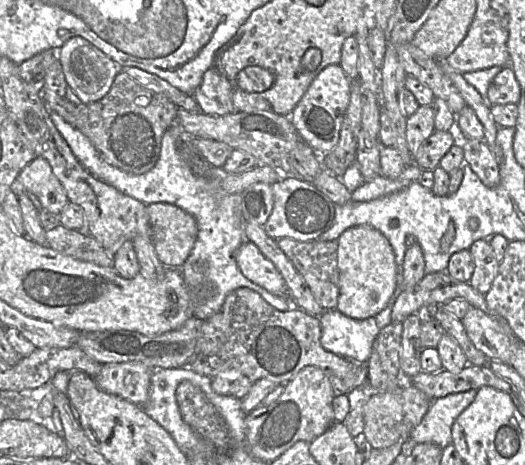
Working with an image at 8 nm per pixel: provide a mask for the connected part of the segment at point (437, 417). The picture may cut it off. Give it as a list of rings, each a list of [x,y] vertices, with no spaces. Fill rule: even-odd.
[[[477,390],[448,394],[431,399],[430,406],[420,423],[411,431],[416,444],[431,443],[445,448],[452,444],[451,429],[457,417],[473,402]]]

